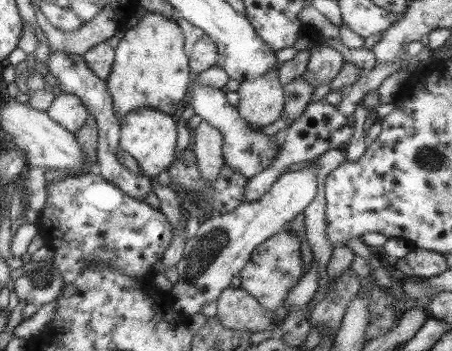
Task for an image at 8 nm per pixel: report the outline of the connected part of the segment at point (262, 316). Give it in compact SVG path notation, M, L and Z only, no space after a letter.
M229 285L217 298L215 317L219 319L218 323L222 327L255 333L265 330L273 322L272 313L273 312L267 312L262 308L249 293L244 292L239 286L232 287Z

